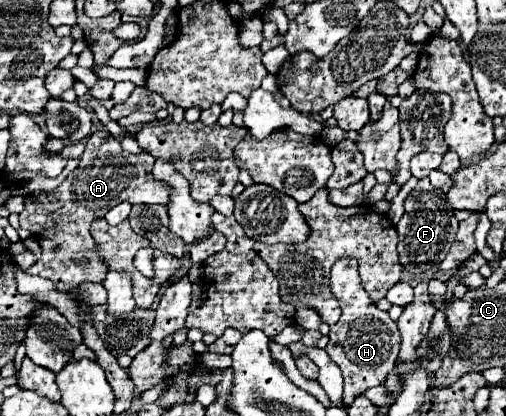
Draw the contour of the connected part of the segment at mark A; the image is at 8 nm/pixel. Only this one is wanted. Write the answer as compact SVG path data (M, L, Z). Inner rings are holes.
M108 131L92 133L86 139L86 151L80 157L80 165L68 175L68 179L58 189L40 195L34 203L26 199L26 207L20 213L20 227L30 229L42 247L40 259L28 269L28 273L50 279L58 291L72 293L76 299L80 299L76 295L76 287L80 283L102 283L106 277L106 267L98 259L98 253L94 253L90 223L98 217L104 217L106 211L120 201L166 205L170 201L172 189L170 185L152 177L154 161L156 159L146 151L138 155L124 151ZM56 219L58 225L54 225Z

